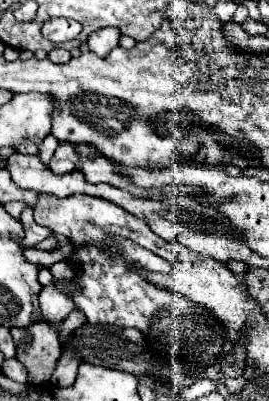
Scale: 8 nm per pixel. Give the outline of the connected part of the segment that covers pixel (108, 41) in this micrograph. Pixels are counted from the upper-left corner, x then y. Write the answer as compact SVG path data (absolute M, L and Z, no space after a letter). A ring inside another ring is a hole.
M104 28L88 36L88 48L98 56L108 56L118 46L120 30L118 28Z

